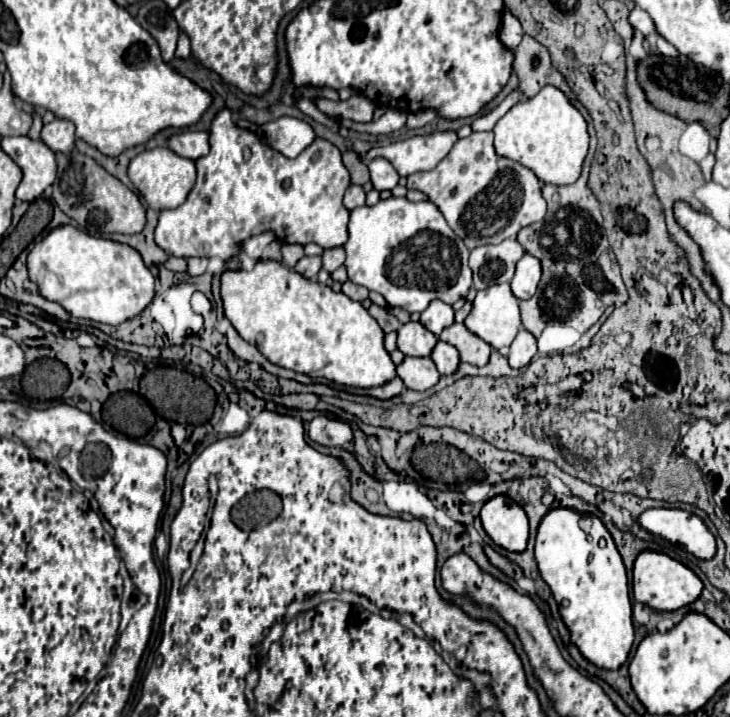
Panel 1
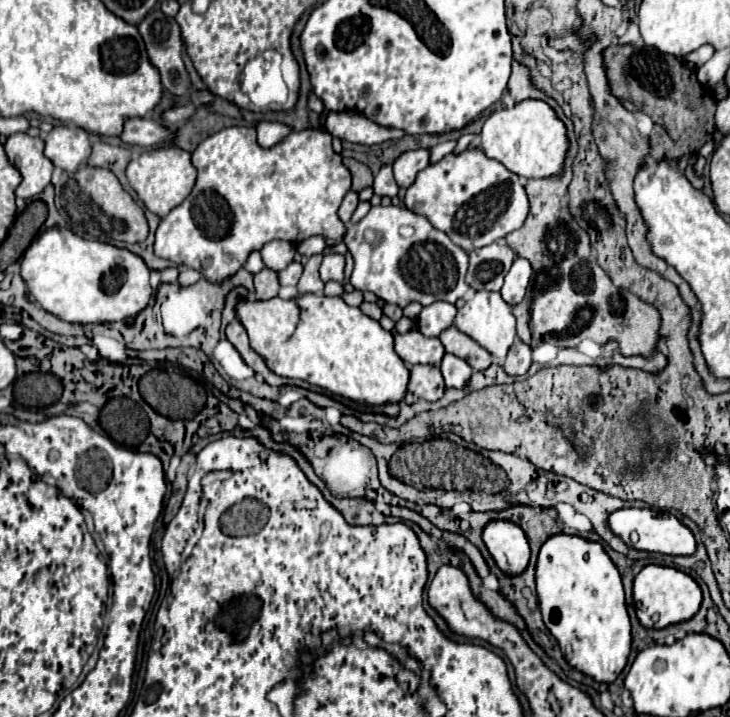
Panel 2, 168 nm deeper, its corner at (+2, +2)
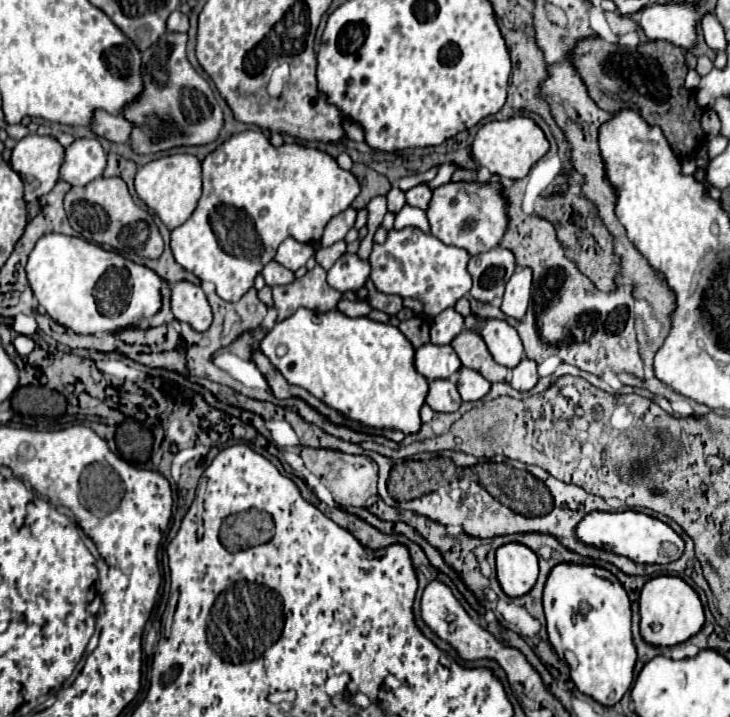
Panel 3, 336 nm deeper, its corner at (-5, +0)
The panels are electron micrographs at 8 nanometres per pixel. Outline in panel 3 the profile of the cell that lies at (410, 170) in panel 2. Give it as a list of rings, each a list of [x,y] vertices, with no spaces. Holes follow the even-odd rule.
[[[424,183],[412,187],[406,193],[406,203],[412,205],[412,207],[418,207],[418,209],[426,209],[428,203],[430,203],[430,199],[432,199],[432,191]]]

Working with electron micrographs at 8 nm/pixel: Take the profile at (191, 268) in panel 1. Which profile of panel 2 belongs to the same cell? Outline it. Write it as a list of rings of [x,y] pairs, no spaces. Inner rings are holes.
[[[185,265],[179,267],[179,285],[187,287],[187,285],[197,283],[199,279],[201,279],[201,273],[197,273],[195,269],[189,269],[189,267],[185,267]]]

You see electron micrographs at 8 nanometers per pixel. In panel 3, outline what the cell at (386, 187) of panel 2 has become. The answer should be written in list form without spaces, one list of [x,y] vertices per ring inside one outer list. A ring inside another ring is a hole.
[[[392,187],[390,193],[386,195],[386,199],[388,199],[388,211],[390,211],[390,213],[398,213],[398,211],[406,205],[404,193],[402,193],[398,187]]]

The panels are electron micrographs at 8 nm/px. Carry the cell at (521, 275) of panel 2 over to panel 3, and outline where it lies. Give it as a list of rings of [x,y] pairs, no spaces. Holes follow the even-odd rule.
[[[518,267],[506,285],[506,293],[500,305],[502,313],[514,319],[522,319],[530,303],[530,285],[532,285],[532,271],[526,267]]]

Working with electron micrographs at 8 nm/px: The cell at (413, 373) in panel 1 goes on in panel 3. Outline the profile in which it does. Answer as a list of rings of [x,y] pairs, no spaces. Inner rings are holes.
[[[436,379],[430,381],[430,391],[426,397],[426,403],[436,411],[436,413],[452,413],[458,411],[462,405],[460,393],[456,389],[454,379]]]

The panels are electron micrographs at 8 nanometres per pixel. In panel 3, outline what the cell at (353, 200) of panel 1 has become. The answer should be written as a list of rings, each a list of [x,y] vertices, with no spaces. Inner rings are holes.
[[[348,207],[340,215],[332,217],[328,221],[328,225],[324,227],[324,235],[320,239],[320,247],[330,247],[336,241],[342,241],[344,235],[348,233],[348,229],[354,225],[354,219],[356,219],[356,211],[352,207]]]

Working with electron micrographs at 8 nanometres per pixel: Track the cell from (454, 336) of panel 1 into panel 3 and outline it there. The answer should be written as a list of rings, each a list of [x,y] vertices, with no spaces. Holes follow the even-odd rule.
[[[462,331],[450,345],[458,353],[464,367],[478,371],[482,377],[486,377],[492,383],[508,379],[508,369],[498,365],[492,359],[492,355],[488,353],[488,347],[480,335],[470,333],[470,331]]]

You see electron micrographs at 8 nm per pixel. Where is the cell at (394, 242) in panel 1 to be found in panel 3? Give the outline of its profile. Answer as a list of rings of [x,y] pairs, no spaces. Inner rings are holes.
[[[406,227],[402,231],[390,231],[386,243],[374,245],[370,253],[372,283],[378,291],[418,299],[424,305],[424,313],[434,317],[440,311],[454,307],[454,303],[464,297],[472,287],[472,277],[466,271],[468,251],[444,245],[430,233]]]

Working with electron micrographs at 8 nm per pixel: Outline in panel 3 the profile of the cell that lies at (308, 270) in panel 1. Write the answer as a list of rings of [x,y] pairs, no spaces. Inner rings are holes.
[[[270,261],[264,269],[262,269],[262,277],[266,281],[266,285],[288,285],[294,281],[294,273],[286,267],[282,267],[276,261]]]

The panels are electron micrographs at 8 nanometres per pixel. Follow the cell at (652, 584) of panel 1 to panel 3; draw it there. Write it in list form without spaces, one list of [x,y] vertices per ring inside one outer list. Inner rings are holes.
[[[678,577],[650,579],[640,593],[640,633],[652,647],[672,647],[694,637],[704,625],[704,609],[696,591]]]

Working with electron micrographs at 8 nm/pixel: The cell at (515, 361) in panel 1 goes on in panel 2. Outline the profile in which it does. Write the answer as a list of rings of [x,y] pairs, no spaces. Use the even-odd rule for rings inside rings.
[[[517,339],[509,347],[503,369],[505,369],[507,375],[525,375],[529,365],[531,365],[531,347],[527,343],[523,343],[521,339]]]

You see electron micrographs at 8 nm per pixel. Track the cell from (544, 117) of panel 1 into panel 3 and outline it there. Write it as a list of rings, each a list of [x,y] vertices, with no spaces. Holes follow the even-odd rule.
[[[512,117],[504,121],[490,121],[482,125],[472,141],[470,155],[480,165],[486,167],[490,173],[508,177],[508,179],[522,179],[528,175],[530,167],[548,151],[548,141],[544,131],[528,117]]]

